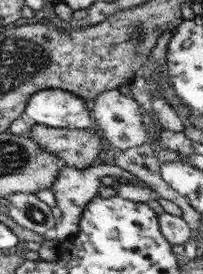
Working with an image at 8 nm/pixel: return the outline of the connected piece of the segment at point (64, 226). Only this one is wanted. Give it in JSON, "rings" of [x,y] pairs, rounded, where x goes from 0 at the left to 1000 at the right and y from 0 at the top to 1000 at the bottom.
{"rings":[[[468,595],[453,609],[424,609],[389,620],[384,613],[315,606],[286,620],[271,639],[266,661],[246,672],[241,693],[261,704],[271,726],[271,752],[300,770],[300,788],[271,810],[271,828],[256,836],[251,861],[266,872],[315,876],[335,865],[365,861],[384,836],[384,803],[399,770],[429,741],[478,715],[478,682],[493,672],[493,646],[512,639],[542,639],[571,646],[576,657],[606,661],[640,675],[690,679],[744,693],[739,679],[690,661],[670,642],[655,642],[616,620],[586,617],[571,602],[537,606],[527,599],[483,602]]]}

